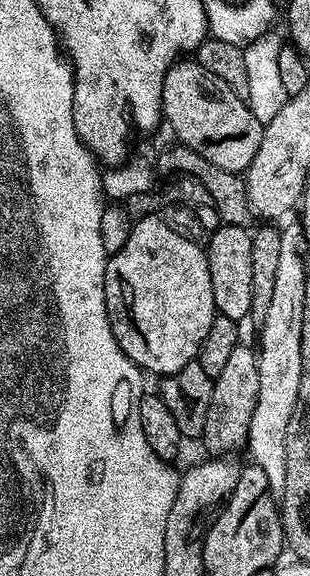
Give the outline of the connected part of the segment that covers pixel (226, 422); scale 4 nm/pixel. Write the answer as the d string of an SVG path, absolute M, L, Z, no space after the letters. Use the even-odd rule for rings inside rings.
M240 343L229 355L221 375L213 379L213 395L209 395L209 411L205 415L201 438L201 444L208 449L208 454L231 455L236 452L234 449L242 450L246 446L260 387L261 375L256 350L251 350L247 343Z

